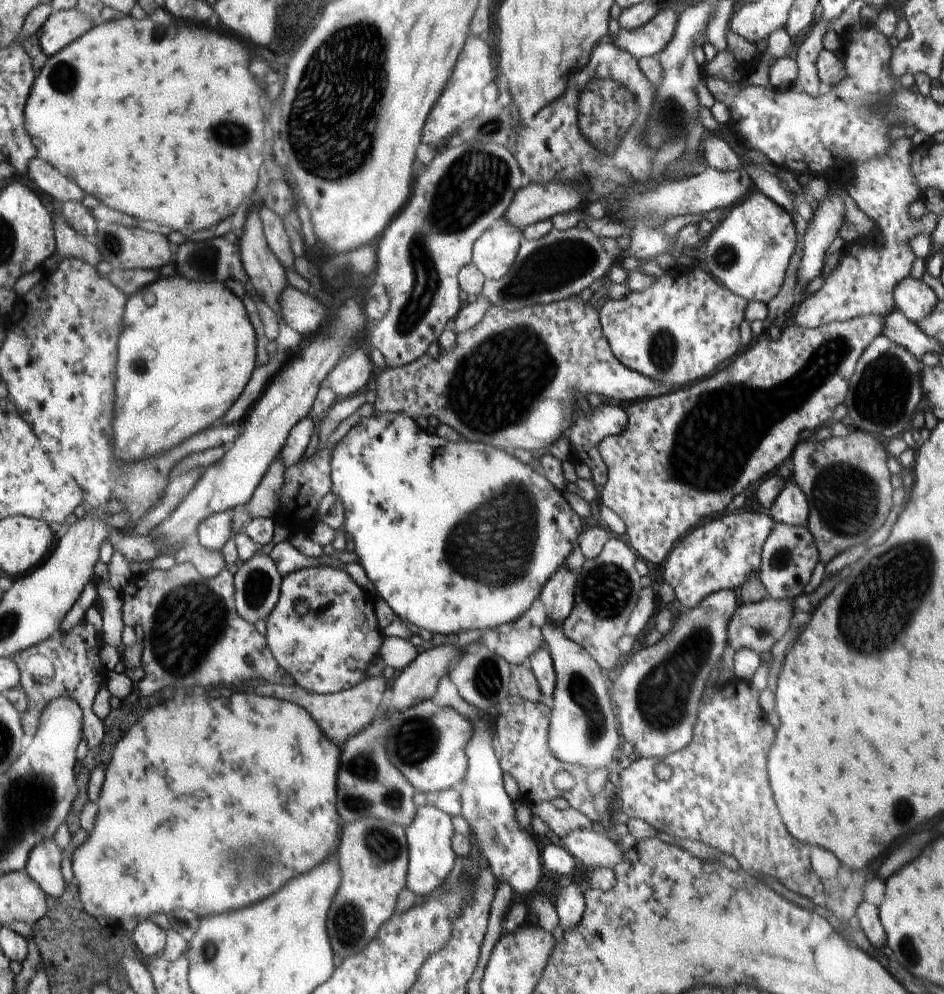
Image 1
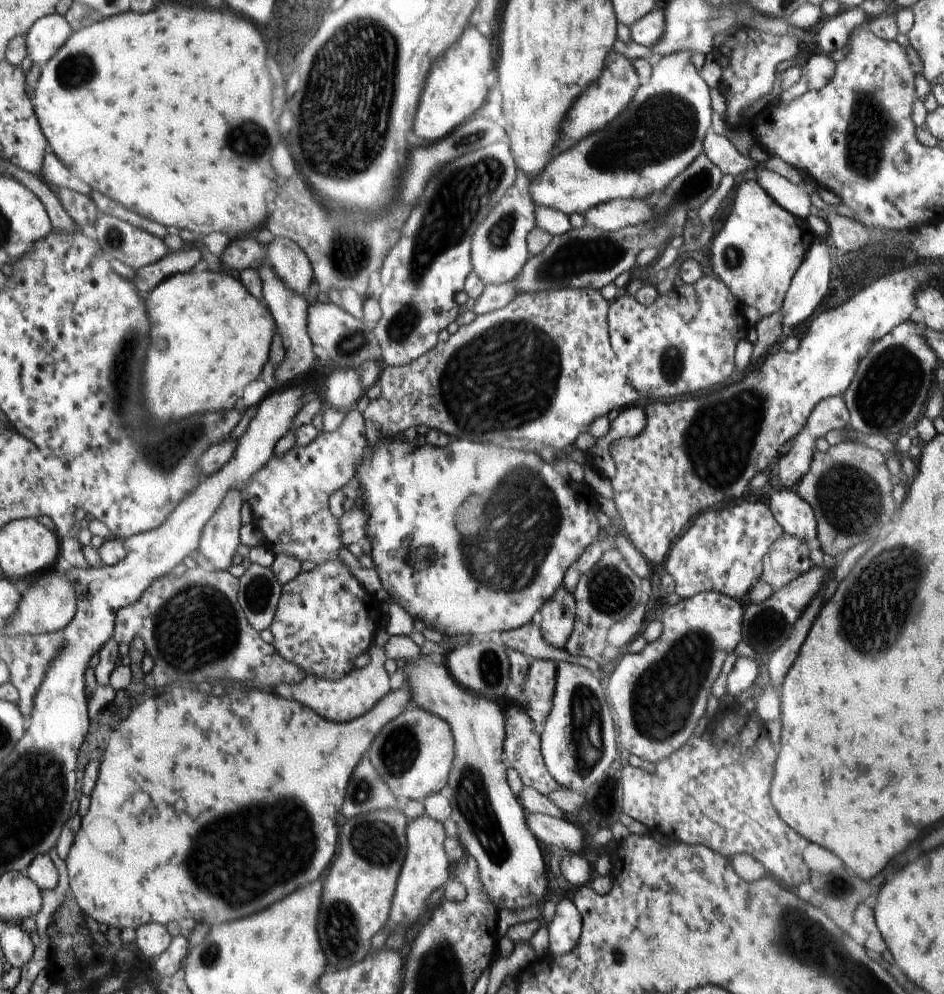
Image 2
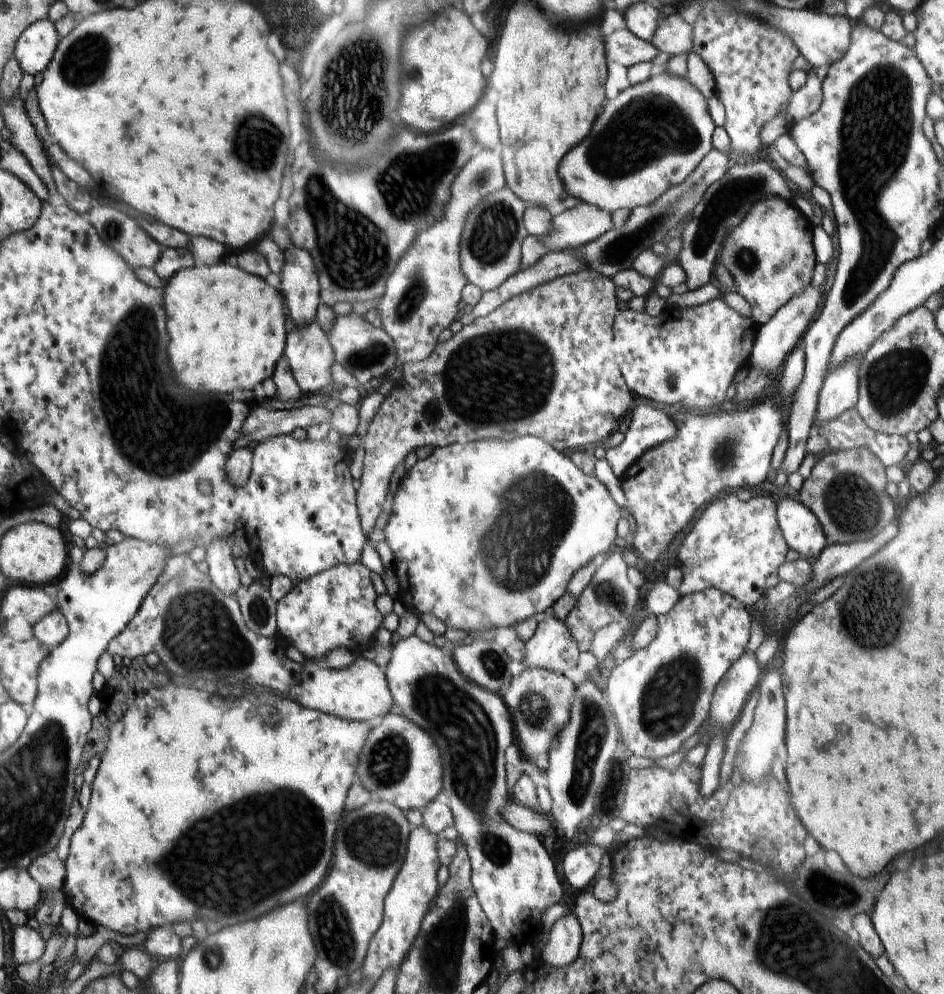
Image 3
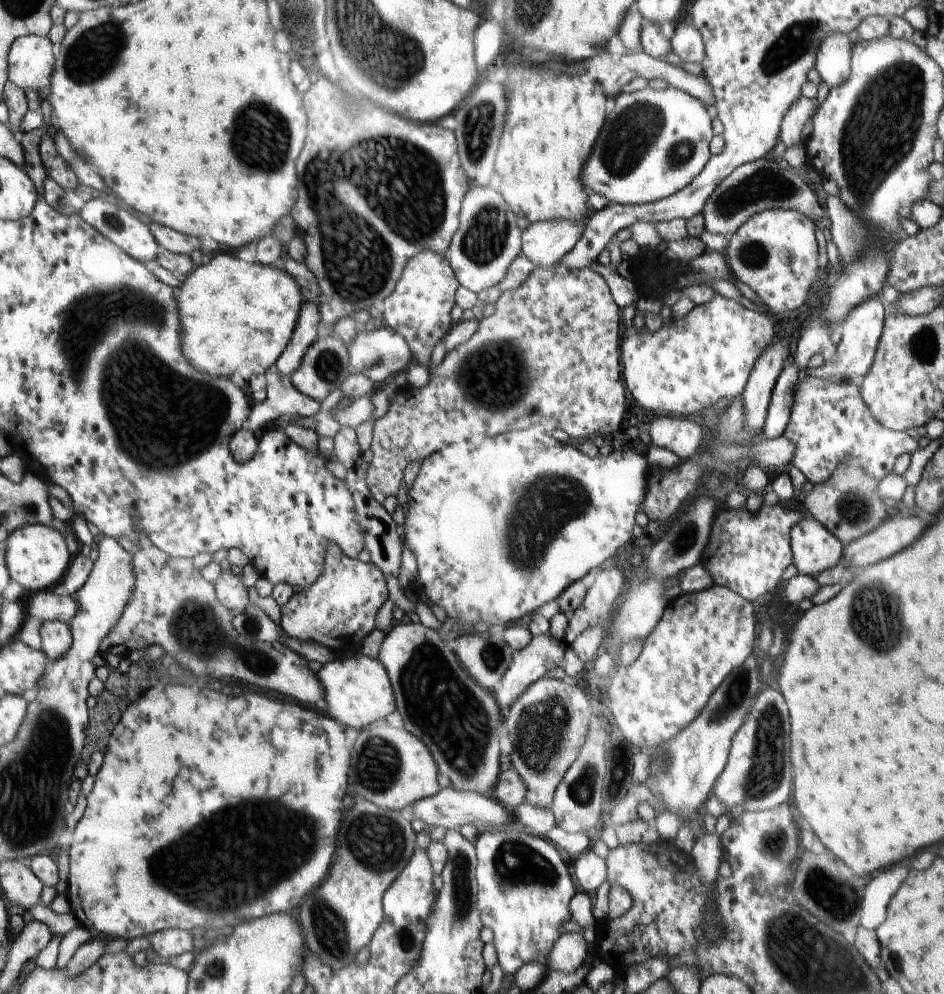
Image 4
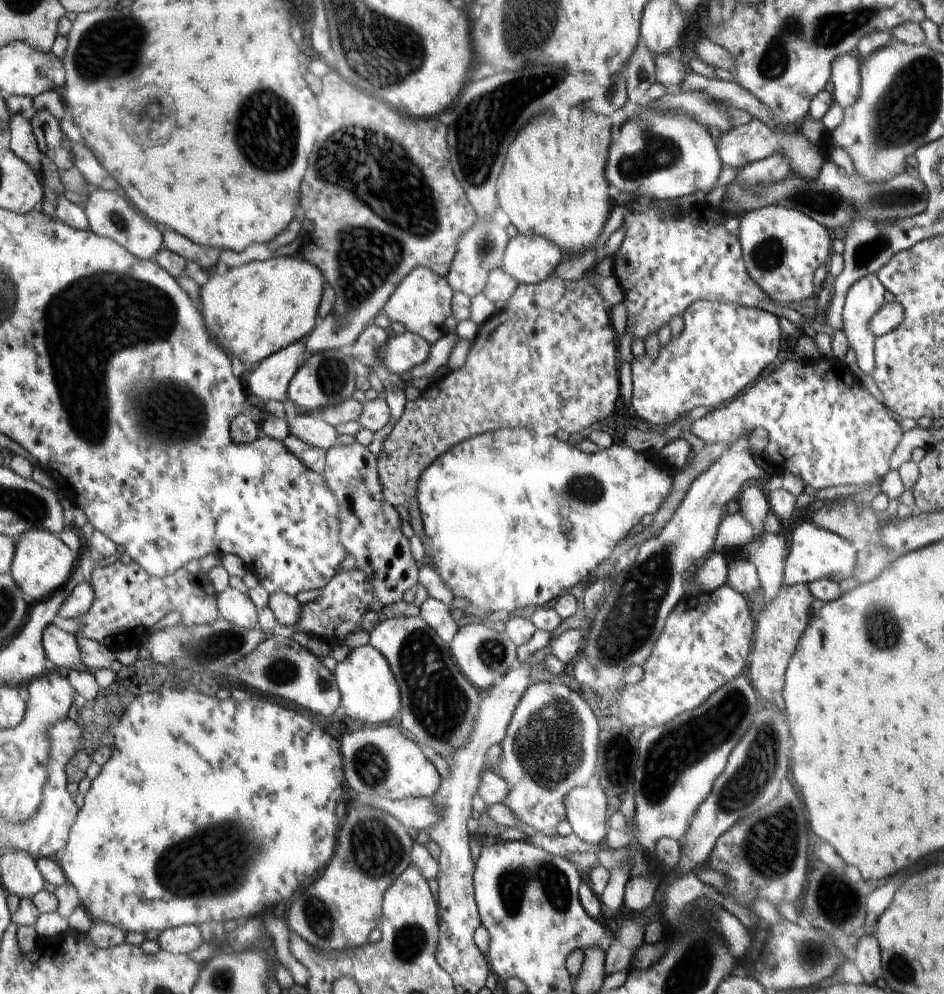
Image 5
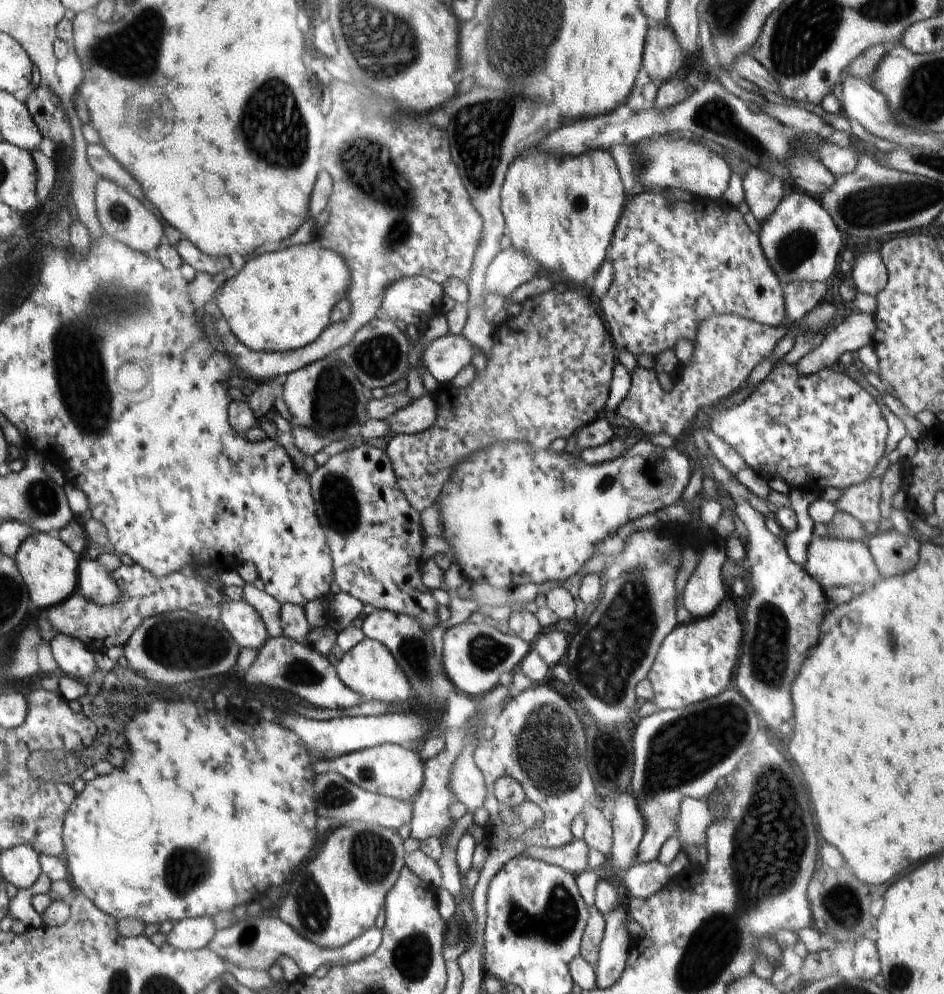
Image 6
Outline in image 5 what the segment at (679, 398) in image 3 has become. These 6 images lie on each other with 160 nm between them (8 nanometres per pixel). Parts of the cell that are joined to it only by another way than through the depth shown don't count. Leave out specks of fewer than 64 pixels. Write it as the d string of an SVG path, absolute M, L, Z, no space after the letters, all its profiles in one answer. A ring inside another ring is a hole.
M696 300L693 304L690 304L689 308L683 314L683 328L678 338L672 338L666 346L659 346L658 358L652 360L646 352L644 356L640 358L634 357L632 360L632 386L634 390L632 392L632 400L630 411L632 412L634 421L640 426L664 426L668 428L674 423L679 416L686 416L688 413L697 414L704 411L709 411L722 407L727 403L736 399L740 392L744 392L748 388L748 384L752 385L754 380L762 374L762 370L771 364L776 358L778 352L780 352L780 338L781 328L779 326L779 320L777 316L770 314L764 310L758 310L758 308L744 308L744 306L738 306L738 304L722 304L718 300Z

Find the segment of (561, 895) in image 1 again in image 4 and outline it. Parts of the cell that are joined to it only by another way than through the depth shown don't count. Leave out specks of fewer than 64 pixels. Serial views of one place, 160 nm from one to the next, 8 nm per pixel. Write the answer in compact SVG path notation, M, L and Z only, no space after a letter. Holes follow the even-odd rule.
M581 932L561 934L547 956L550 970L576 972L590 956L588 941L588 935Z

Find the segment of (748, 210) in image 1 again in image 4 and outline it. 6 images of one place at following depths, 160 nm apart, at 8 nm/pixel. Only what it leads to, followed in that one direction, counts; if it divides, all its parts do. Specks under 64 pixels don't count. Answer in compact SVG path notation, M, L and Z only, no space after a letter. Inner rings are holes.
M772 209L756 213L741 225L727 242L724 256L733 278L750 286L758 296L759 304L776 318L781 318L782 314L800 309L810 300L810 285L819 272L818 251L816 224L811 218L796 211Z

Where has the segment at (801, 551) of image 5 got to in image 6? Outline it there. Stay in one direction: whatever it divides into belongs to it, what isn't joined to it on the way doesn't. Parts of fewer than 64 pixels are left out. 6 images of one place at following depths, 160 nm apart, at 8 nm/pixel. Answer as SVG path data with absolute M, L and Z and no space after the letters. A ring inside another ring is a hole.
M813 537L812 542L808 544L808 556L803 570L817 581L824 591L828 588L850 587L854 584L870 588L881 578L865 540Z

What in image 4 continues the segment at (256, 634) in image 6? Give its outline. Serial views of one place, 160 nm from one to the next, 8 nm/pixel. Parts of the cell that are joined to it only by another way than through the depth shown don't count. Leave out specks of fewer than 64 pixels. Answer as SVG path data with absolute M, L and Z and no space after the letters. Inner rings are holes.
M230 570L222 571L214 584L217 587L219 600L232 616L240 614L248 606L247 587L242 583L242 579L232 574Z

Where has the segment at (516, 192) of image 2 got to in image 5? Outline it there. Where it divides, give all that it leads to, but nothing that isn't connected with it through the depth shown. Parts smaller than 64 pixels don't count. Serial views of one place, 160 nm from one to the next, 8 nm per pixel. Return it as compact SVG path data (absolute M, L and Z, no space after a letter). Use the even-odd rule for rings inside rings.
M495 208L489 219L476 215L471 227L468 227L457 242L455 258L447 272L448 284L454 292L467 294L470 298L483 292L490 271L500 268L509 243L509 216L500 208Z

